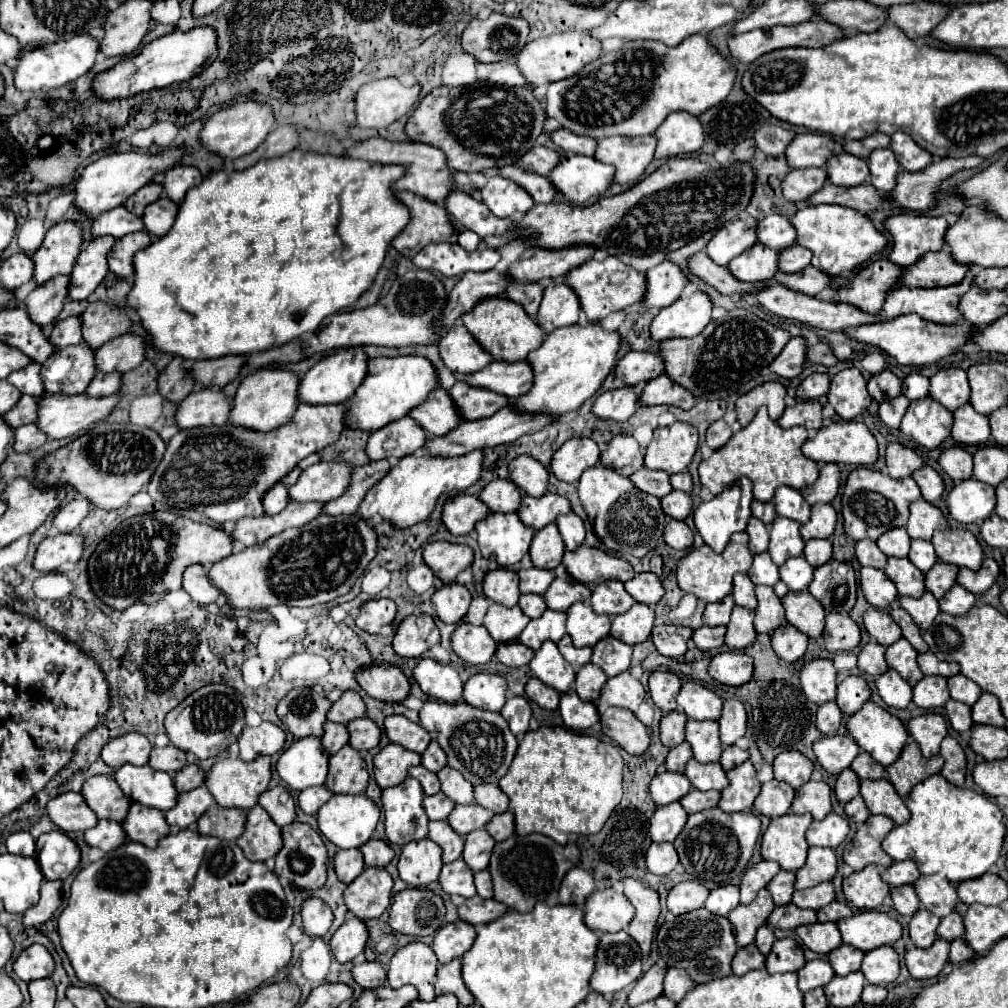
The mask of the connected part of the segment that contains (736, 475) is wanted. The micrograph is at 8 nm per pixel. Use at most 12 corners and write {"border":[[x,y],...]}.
{"border":[[758,409],[698,467],[714,495],[736,479],[758,501],[804,489],[818,463],[802,455],[804,427],[784,429]]}

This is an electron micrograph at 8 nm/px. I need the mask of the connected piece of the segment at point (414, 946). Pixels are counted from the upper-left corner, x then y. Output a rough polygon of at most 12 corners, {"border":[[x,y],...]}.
{"border":[[416,941],[394,953],[388,985],[432,1001],[438,959]]}

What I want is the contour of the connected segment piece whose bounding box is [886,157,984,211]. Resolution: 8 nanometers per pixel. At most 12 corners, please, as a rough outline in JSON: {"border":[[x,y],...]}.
{"border":[[982,157],[940,159],[922,171],[900,171],[892,205],[910,211],[934,207],[942,179],[978,167]]}

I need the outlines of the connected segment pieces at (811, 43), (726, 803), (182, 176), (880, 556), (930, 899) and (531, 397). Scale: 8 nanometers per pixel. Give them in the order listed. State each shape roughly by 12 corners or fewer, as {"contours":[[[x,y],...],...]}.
{"contours":[[[822,19],[754,29],[728,41],[730,55],[752,63],[784,47],[824,47],[844,37]],[[752,761],[728,771],[730,787],[718,807],[752,811],[760,781]],[[174,165],[164,173],[164,193],[182,203],[186,191],[202,181],[196,167]],[[870,539],[856,543],[862,565],[884,569],[888,557]],[[944,873],[914,883],[922,907],[938,917],[958,903],[954,883]],[[598,323],[550,333],[526,357],[520,413],[580,409],[616,365],[620,335]]]}

